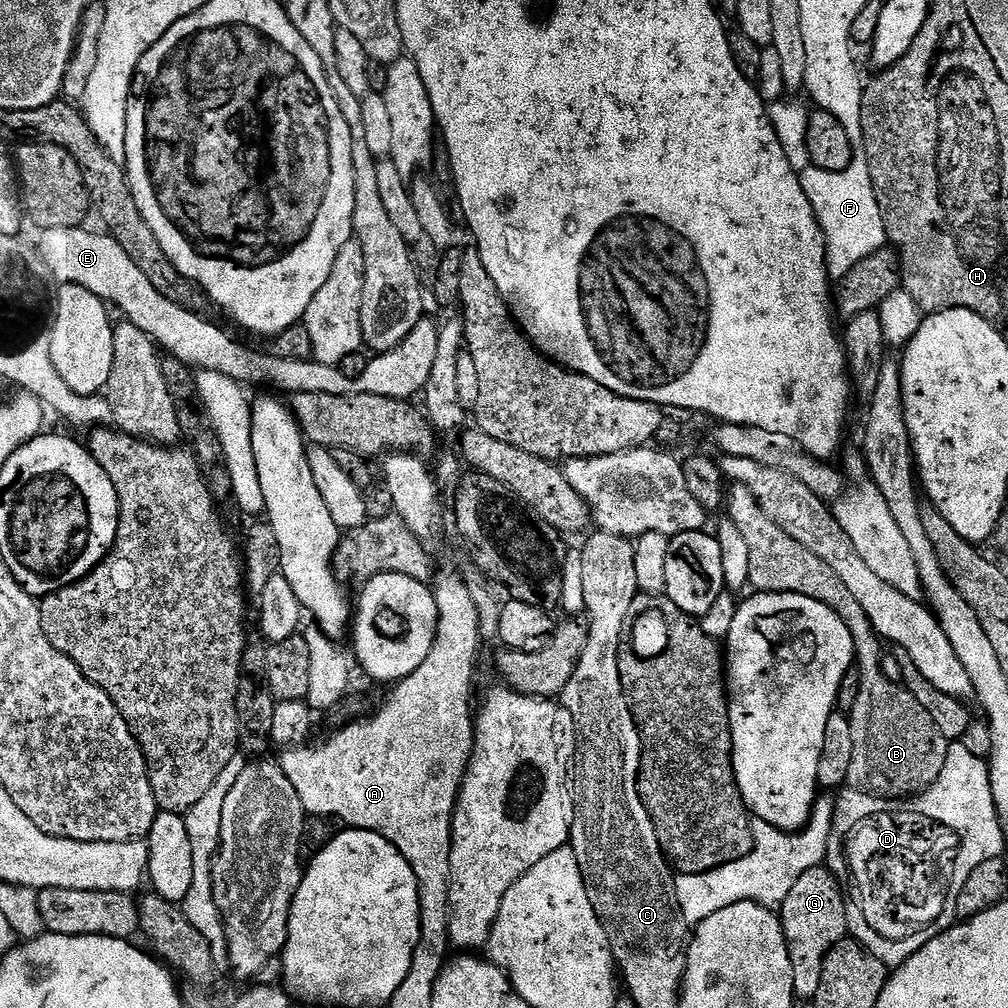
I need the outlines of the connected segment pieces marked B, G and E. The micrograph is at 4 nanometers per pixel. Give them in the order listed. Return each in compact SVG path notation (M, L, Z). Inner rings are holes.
M732 484L727 489L727 508L727 519L732 520L734 526L738 526L742 538L746 540L746 547L750 550L749 585L756 592L802 594L806 598L814 598L818 602L830 606L830 610L834 610L834 614L838 614L838 618L842 618L842 622L846 622L846 626L854 638L856 647L854 664L861 672L861 680L853 710L848 716L850 735L854 738L854 758L850 762L848 784L859 792L868 792L874 797L880 796L884 800L901 802L925 791L941 773L942 766L946 763L950 741L942 734L942 730L938 730L938 726L934 726L934 718L930 718L930 710L926 710L926 706L922 706L922 702L918 702L918 698L914 698L911 690L895 679L892 681L884 673L884 668L880 665L882 641L872 629L870 618L866 618L866 610L862 610L862 606L858 606L854 594L850 594L850 590L846 590L846 582L842 582L842 578L838 578L838 574L834 574L834 570L830 570L830 566L826 566L826 562L822 562L822 558L818 558L818 554L810 554L810 550L806 550L806 546L802 546L802 542L794 542L794 538L790 538L790 534L782 531L764 513L762 506L758 506L754 494L750 494L750 490L746 490L746 486Z
M821 866L814 870L806 870L798 883L786 894L786 902L778 909L780 925L784 927L784 937L790 950L790 974L794 980L793 993L800 1000L815 1001L818 994L818 982L822 980L822 962L828 951L848 936L848 910L849 901L844 901L844 888L841 877L836 876L827 866Z
M81 226L78 228L46 228L39 233L40 235L40 256L44 259L44 264L57 276L57 281L60 284L77 284L86 290L90 290L90 294L94 294L97 298L107 302L113 309L116 308L121 312L123 319L132 323L138 329L144 331L153 343L159 346L167 355L173 356L181 360L183 364L187 364L193 370L203 370L205 372L217 372L218 374L226 374L231 380L236 380L242 386L248 384L277 384L285 394L297 392L298 394L342 394L349 396L350 394L378 394L386 398L394 398L395 400L411 401L412 396L419 397L424 391L426 382L430 382L430 370L434 366L436 355L438 355L438 334L440 333L437 321L432 318L425 318L418 322L418 326L414 326L414 330L410 332L397 348L389 352L381 352L373 355L368 361L366 371L358 379L351 380L346 378L346 374L342 374L339 367L334 364L323 364L317 360L287 360L286 358L278 358L269 354L267 351L255 352L252 348L247 348L244 344L239 344L234 337L228 332L223 332L216 324L211 324L208 320L203 320L199 315L199 311L191 308L183 308L176 301L166 298L162 294L158 294L158 290L154 290L154 285L150 282L150 278L146 278L146 274L142 274L142 270L138 270L138 266L134 266L134 258L130 258L130 254L126 254L126 250L122 250L122 246L118 246L118 242L114 237L100 232L87 232L87 227Z

